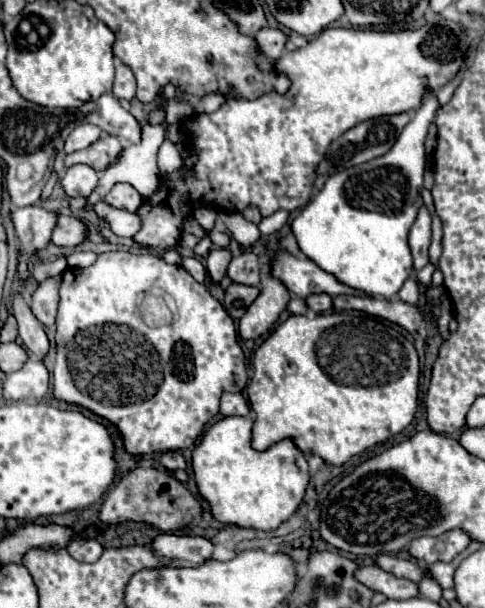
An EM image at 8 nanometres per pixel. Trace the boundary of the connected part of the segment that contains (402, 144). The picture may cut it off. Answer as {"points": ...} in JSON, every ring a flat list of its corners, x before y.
{"points":[[426,93,422,107,414,111,412,121,404,127,402,135,386,155,328,177,324,189,306,207,302,207,296,219,292,221,292,233,298,241,300,251,306,257,310,257,324,271,332,273,338,281,354,289,360,289,372,297,396,295,402,289,404,281,412,277,414,267,412,267,412,255,408,247,408,231,418,215,418,209,424,205,422,189,424,189,424,173,426,173,426,159,428,159,424,141,428,135,428,125,436,115,436,109,438,109,438,101,434,93]]}

